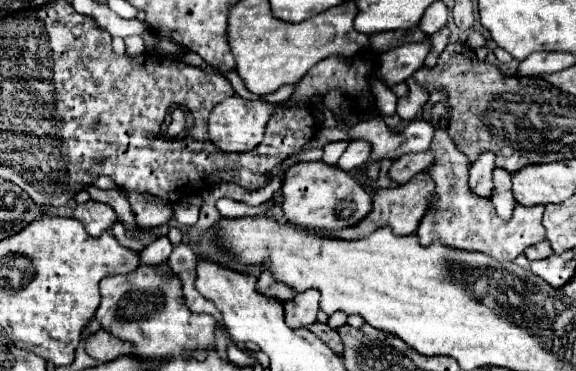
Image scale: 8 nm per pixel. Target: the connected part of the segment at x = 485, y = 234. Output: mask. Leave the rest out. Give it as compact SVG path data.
M440 132L438 138L432 140L430 148L434 148L434 162L430 168L426 168L428 176L432 176L436 188L432 192L432 198L436 206L430 206L424 218L418 224L418 230L414 232L422 246L430 246L434 242L440 242L450 248L468 250L468 252L482 252L496 260L512 262L516 256L520 256L528 246L538 244L546 238L544 226L542 226L542 214L544 204L538 206L522 206L516 202L514 214L510 220L502 220L490 198L482 198L474 194L468 186L468 156L462 154L454 142L448 138L446 132Z

